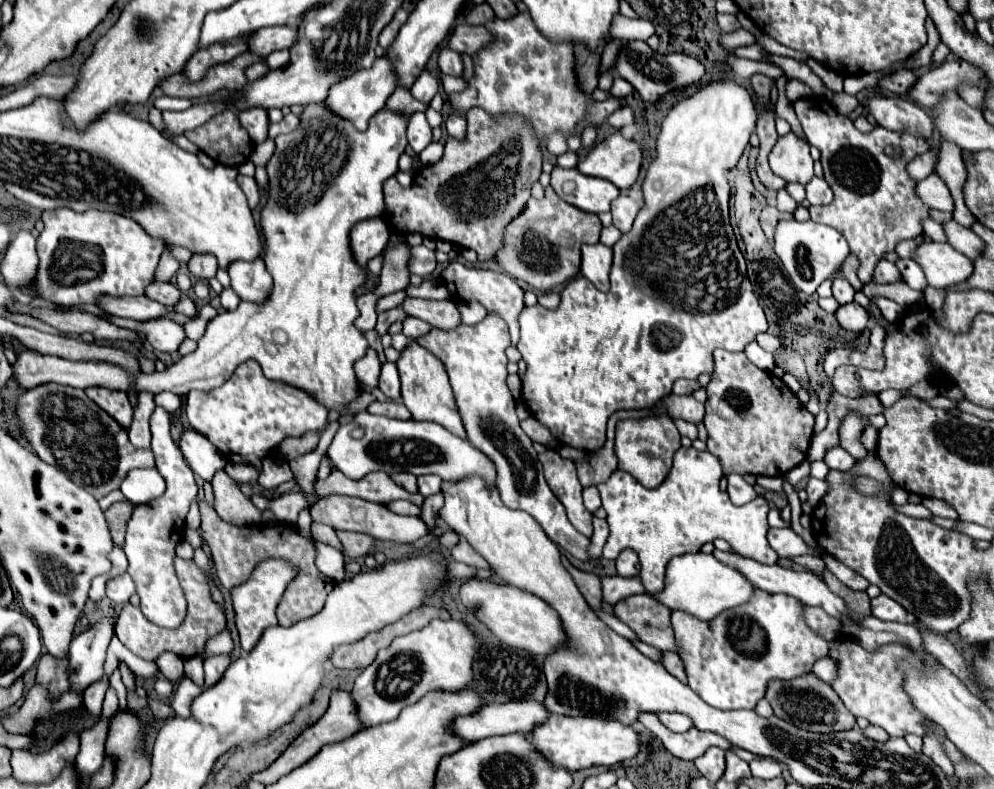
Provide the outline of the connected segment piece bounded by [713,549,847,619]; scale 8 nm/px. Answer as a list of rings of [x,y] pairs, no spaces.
[[[718,549],[713,551],[713,555],[739,569],[749,581],[753,581],[753,585],[757,585],[759,589],[767,591],[767,593],[785,593],[785,595],[791,595],[791,597],[797,597],[799,601],[803,601],[805,605],[813,605],[813,607],[821,607],[825,609],[829,615],[841,619],[841,615],[847,615],[847,607],[843,603],[843,599],[839,595],[835,595],[827,585],[825,581],[821,581],[819,577],[815,577],[811,571],[803,571],[803,573],[797,573],[797,571],[791,571],[791,569],[785,569],[785,567],[779,567],[779,565],[763,565],[759,561],[753,561],[753,559],[747,559],[747,557],[741,557],[737,553],[723,552]]]

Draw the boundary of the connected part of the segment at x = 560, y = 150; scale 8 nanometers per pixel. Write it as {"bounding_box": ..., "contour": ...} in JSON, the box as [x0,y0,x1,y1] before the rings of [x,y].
{"bounding_box":[546,132,568,156],"contour":[[[556,132],[548,140],[546,147],[551,154],[559,156],[568,150],[567,139],[561,132]]]}

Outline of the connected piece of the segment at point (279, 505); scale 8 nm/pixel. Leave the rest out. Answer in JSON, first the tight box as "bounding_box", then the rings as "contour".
{"bounding_box":[251,491,307,525],"contour":[[[297,491],[297,493],[285,493],[285,495],[281,495],[281,497],[275,499],[275,501],[269,501],[267,497],[253,497],[251,501],[253,501],[261,511],[269,509],[269,511],[273,511],[273,515],[275,515],[279,521],[283,521],[283,523],[287,521],[287,523],[291,523],[291,525],[297,523],[299,511],[307,507],[307,499],[305,499],[299,491]]]}

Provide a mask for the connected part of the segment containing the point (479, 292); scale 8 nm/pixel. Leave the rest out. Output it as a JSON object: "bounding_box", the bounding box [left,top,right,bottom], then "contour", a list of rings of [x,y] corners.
{"bounding_box":[443,260,523,346],"contour":[[[451,260],[449,267],[443,273],[443,281],[451,293],[453,301],[479,301],[485,305],[487,311],[501,313],[501,317],[509,325],[511,345],[516,346],[519,341],[519,325],[517,325],[517,315],[523,309],[523,289],[505,273],[491,271],[491,269],[477,269],[477,267],[465,265],[459,260]]]}

